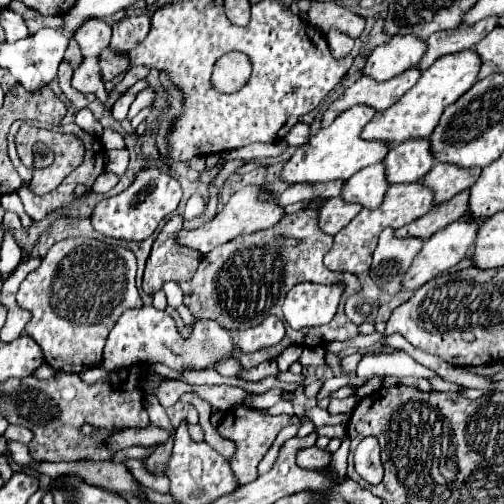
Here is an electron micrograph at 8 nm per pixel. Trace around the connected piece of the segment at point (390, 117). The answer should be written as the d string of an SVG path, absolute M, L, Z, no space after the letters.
M467 49L467 51L461 51L461 53L453 53L453 55L445 55L445 57L437 59L429 69L425 69L421 73L419 81L395 105L391 105L389 109L377 113L365 125L361 137L363 139L379 139L379 141L385 141L385 143L401 143L405 139L417 139L417 137L425 137L427 139L427 137L431 137L433 129L437 127L437 121L439 121L441 113L445 111L445 107L453 105L463 93L467 93L467 89L471 89L479 81L479 77L477 77L479 69L481 69L481 57L477 57L477 53L473 53L473 49Z

